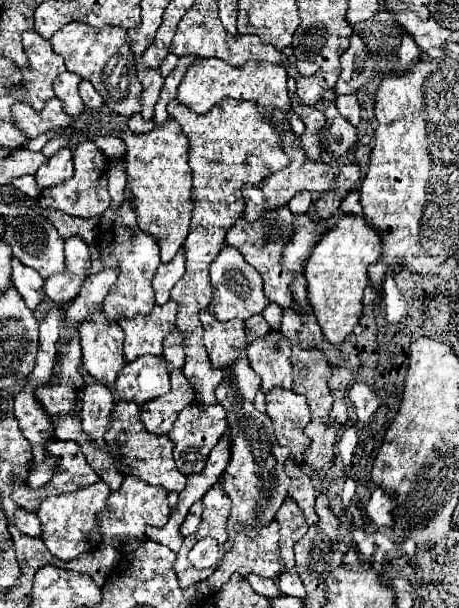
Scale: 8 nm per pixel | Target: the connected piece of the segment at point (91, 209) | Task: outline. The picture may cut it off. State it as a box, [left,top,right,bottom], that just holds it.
[39,142,109,218]

